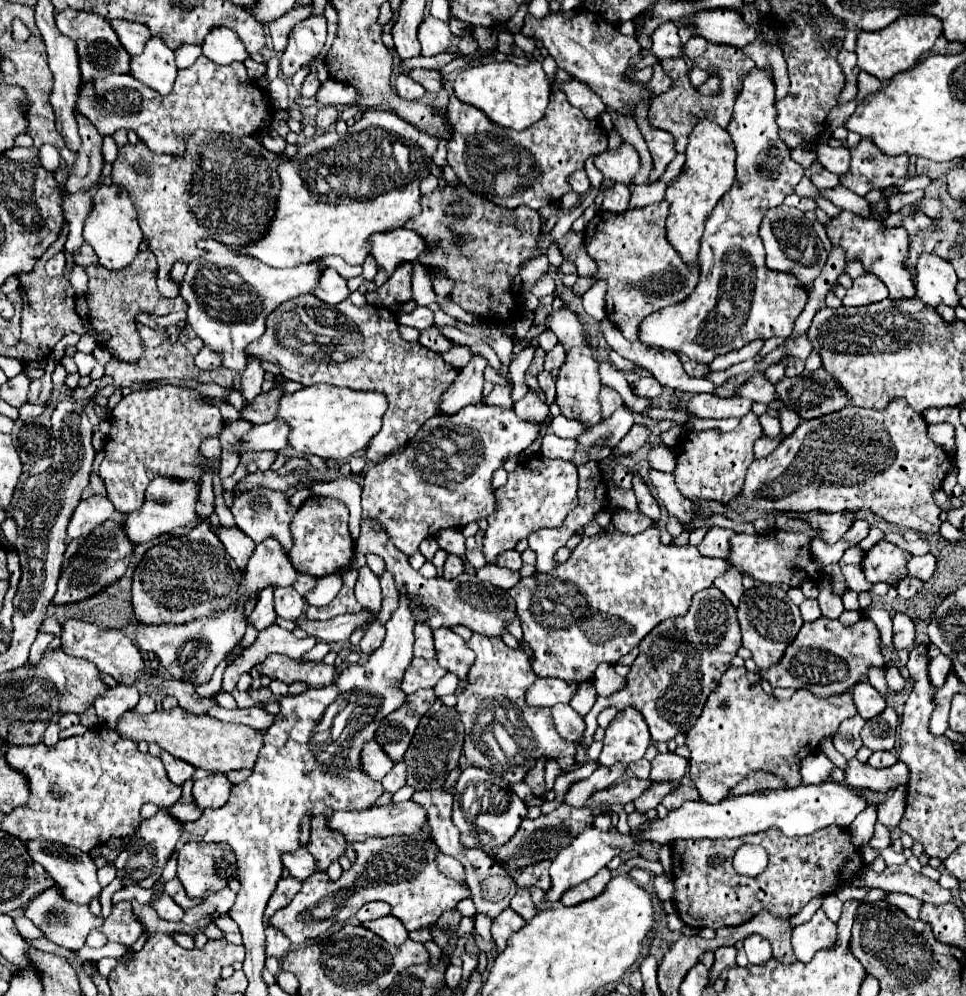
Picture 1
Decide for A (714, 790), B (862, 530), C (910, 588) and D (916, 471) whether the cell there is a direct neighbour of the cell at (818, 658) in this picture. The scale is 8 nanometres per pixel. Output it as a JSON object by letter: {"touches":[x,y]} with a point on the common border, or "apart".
{"A":{"touches":[821,696]},"B":"apart","C":"apart","D":"apart"}

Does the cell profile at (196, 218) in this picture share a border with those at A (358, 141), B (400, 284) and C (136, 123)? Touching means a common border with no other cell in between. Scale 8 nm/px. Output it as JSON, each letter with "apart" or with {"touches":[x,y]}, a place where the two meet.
{"A":{"touches":[274,205]},"B":"apart","C":{"touches":[189,136]}}

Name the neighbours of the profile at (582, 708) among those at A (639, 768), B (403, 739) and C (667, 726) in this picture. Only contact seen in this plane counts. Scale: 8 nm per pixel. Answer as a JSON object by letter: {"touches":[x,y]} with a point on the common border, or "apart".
{"A":"apart","B":"apart","C":{"touches":[591,708]}}

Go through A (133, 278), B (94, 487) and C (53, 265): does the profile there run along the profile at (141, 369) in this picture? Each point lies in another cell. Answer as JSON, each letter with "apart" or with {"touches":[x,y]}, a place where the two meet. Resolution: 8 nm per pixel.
{"A":{"touches":[123,360]},"B":"apart","C":"apart"}

